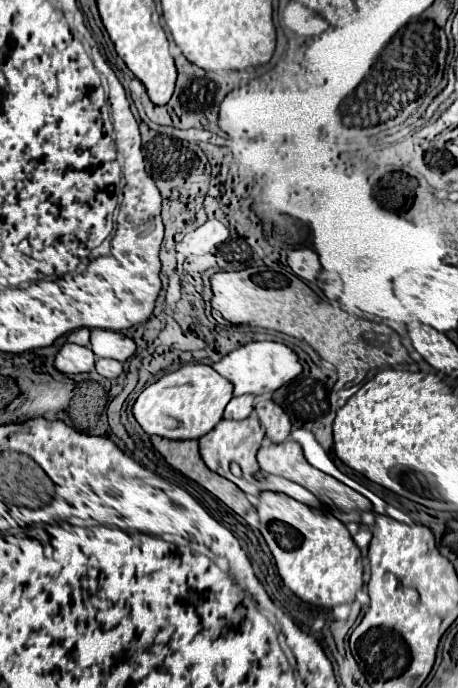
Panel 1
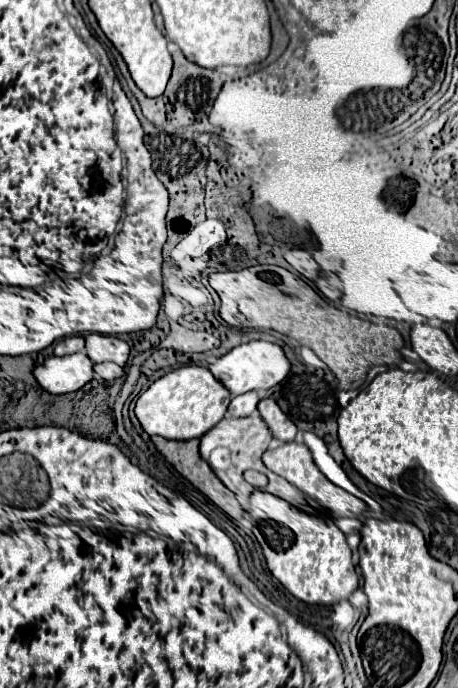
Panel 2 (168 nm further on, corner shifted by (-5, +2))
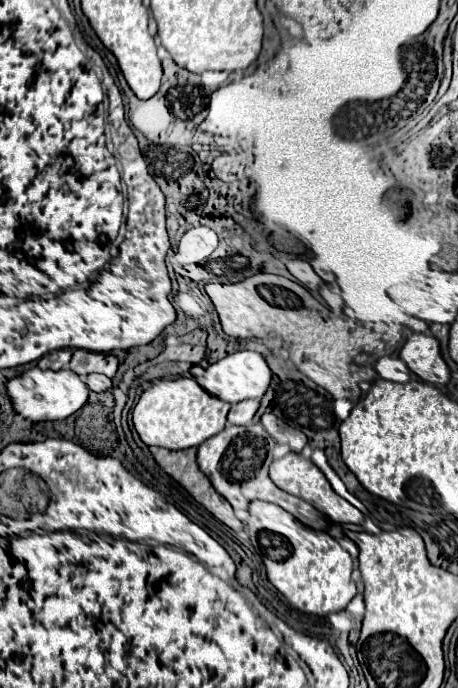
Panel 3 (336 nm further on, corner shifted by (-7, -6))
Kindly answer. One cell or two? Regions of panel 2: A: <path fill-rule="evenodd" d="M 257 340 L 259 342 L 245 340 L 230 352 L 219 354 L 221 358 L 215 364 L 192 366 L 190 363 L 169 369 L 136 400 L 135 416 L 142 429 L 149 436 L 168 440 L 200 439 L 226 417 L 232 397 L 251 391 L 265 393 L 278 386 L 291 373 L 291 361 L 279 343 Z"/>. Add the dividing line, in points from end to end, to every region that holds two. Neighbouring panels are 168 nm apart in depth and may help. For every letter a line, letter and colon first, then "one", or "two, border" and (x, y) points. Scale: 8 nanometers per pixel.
A: two, border (207, 364), (208, 369), (232, 396)

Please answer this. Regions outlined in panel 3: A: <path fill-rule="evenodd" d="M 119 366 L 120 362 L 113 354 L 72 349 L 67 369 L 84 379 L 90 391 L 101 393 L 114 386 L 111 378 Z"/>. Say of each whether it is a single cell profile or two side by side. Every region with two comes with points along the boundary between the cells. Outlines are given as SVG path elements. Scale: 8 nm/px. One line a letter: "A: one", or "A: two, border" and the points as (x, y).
A: two, border (83, 378), (89, 373), (98, 372), (103, 373), (110, 379)

